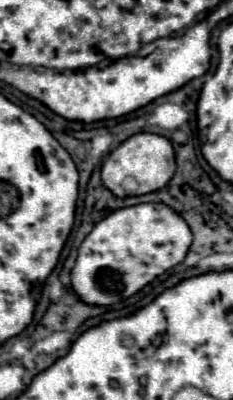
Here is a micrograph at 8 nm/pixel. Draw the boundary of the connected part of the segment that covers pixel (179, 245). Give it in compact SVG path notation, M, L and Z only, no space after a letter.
M137 204L111 212L87 234L71 270L71 286L85 304L109 306L133 296L161 272L179 264L193 242L187 222L167 204Z

